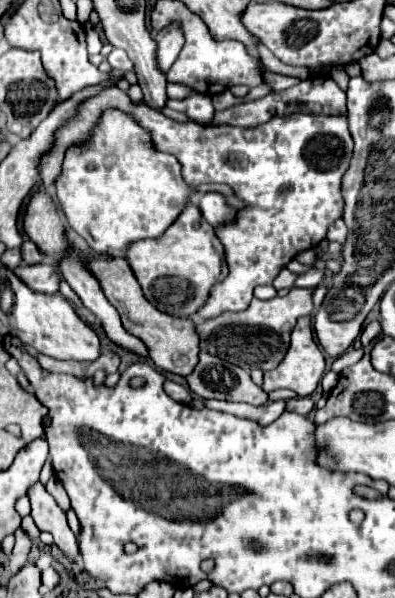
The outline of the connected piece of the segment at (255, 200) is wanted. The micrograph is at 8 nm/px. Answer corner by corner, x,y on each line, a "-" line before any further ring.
112,86
102,90
102,94
96,94
94,98
88,98
80,108
78,114
74,114
74,122
70,122
70,126
62,126
62,130
58,130
58,138
54,138
54,150
50,150
50,154
42,157
40,168
40,180
46,188
38,188
24,212
24,232
30,240
34,240
34,244
38,246
38,250
42,250
44,256
54,258
56,262
60,262
66,254
70,254
70,250
74,250
74,244
68,240
66,234
66,224
60,216
60,210
54,202
54,198
50,194
54,194
54,180
60,174
60,164
64,158
64,150
68,148
68,144
74,144
76,140
82,140
86,136
88,130
92,130
96,126
96,120
100,118
102,110
106,108
118,108
124,112
132,112
134,120
138,124
142,124
144,128
152,130
152,140
156,144
156,148
170,152
178,158
180,166
182,166
182,178
190,188
196,188
198,184
204,182
220,182
220,184
228,184
234,194
246,204
242,210
238,210
234,214
232,220
214,226
214,232
218,236
218,240
224,246
224,254
226,254
226,264
228,264
228,276
226,280
214,284
214,288
210,290
208,302
202,306
202,316
210,318
210,316
218,316
224,310
230,312
240,312
246,310
246,306
252,300
252,290
256,286
262,284
272,284
272,280
280,274
280,270
284,270
288,266
288,262
302,250
314,248
324,236
328,226
342,216
342,196
340,196
340,180
350,164
350,156
352,156
352,136
348,132
348,124
346,124
346,116
314,116
314,114
290,114
286,118
272,118
270,122
262,124
262,126
254,126
254,128
238,128
238,126
200,126
200,124
178,124
166,116
162,112
158,112
144,103
134,103
126,92
122,92
120,88

